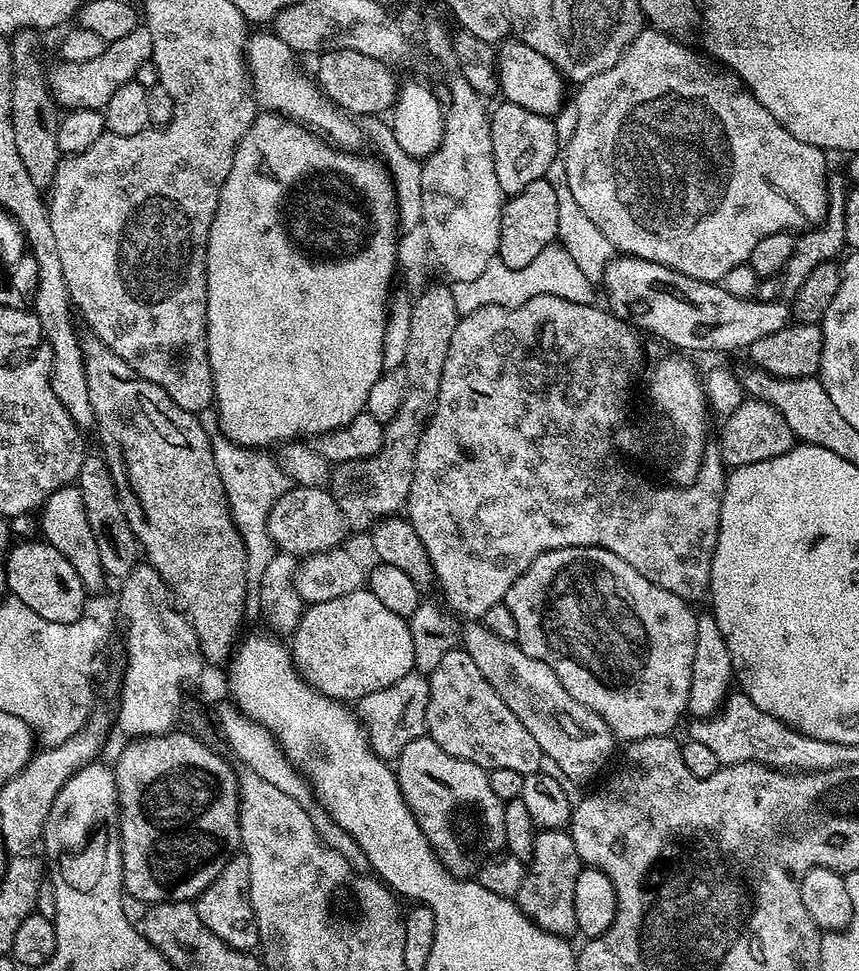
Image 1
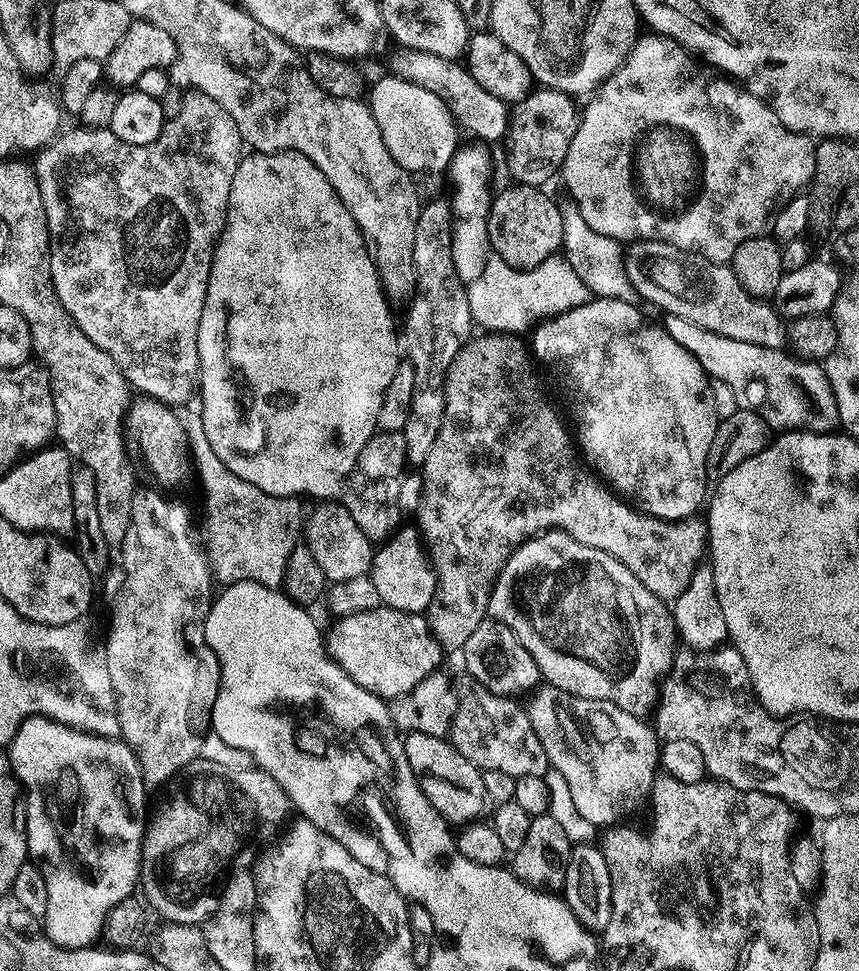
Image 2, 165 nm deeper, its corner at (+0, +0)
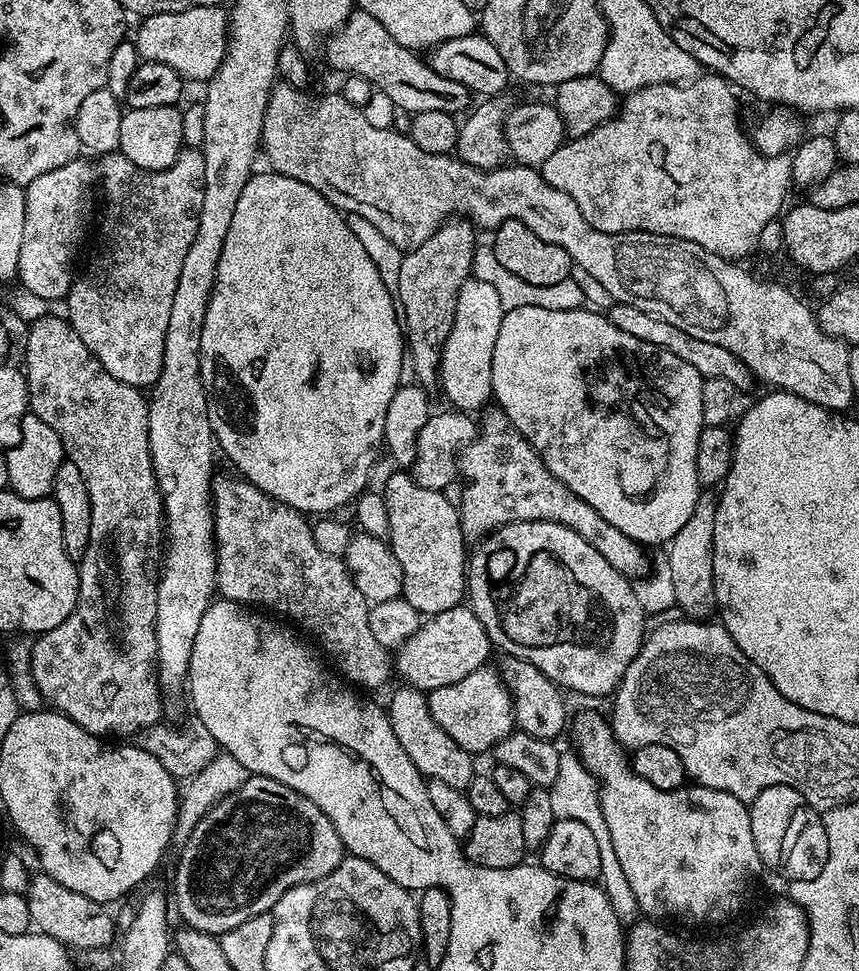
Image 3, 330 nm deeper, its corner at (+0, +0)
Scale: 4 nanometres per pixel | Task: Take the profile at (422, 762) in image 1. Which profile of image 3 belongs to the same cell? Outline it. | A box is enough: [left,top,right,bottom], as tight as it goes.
[386,687,474,789]

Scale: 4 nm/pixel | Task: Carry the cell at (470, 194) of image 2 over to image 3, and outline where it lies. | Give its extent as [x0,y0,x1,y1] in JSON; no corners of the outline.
[438,278,505,414]

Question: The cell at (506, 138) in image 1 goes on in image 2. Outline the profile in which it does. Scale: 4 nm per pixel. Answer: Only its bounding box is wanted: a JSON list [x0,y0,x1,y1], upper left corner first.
[506,87,580,185]

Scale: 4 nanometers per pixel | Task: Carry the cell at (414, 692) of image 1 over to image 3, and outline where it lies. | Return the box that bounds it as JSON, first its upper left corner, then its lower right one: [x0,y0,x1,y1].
[427,666,514,754]

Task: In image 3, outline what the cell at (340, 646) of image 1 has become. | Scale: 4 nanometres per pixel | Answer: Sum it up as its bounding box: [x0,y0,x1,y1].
[394,606,494,694]

